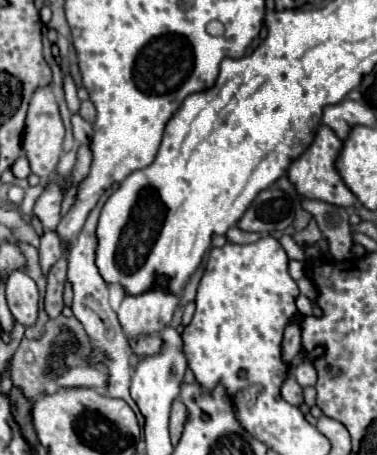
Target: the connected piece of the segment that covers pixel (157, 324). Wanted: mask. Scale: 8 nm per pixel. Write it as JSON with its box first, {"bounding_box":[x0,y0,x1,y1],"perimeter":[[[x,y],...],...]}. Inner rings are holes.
{"bounding_box":[117,288,179,342],"perimeter":[[[153,288],[143,296],[125,296],[117,316],[127,340],[135,342],[141,334],[159,334],[169,326],[177,302],[179,296],[173,296],[163,288]]]}

